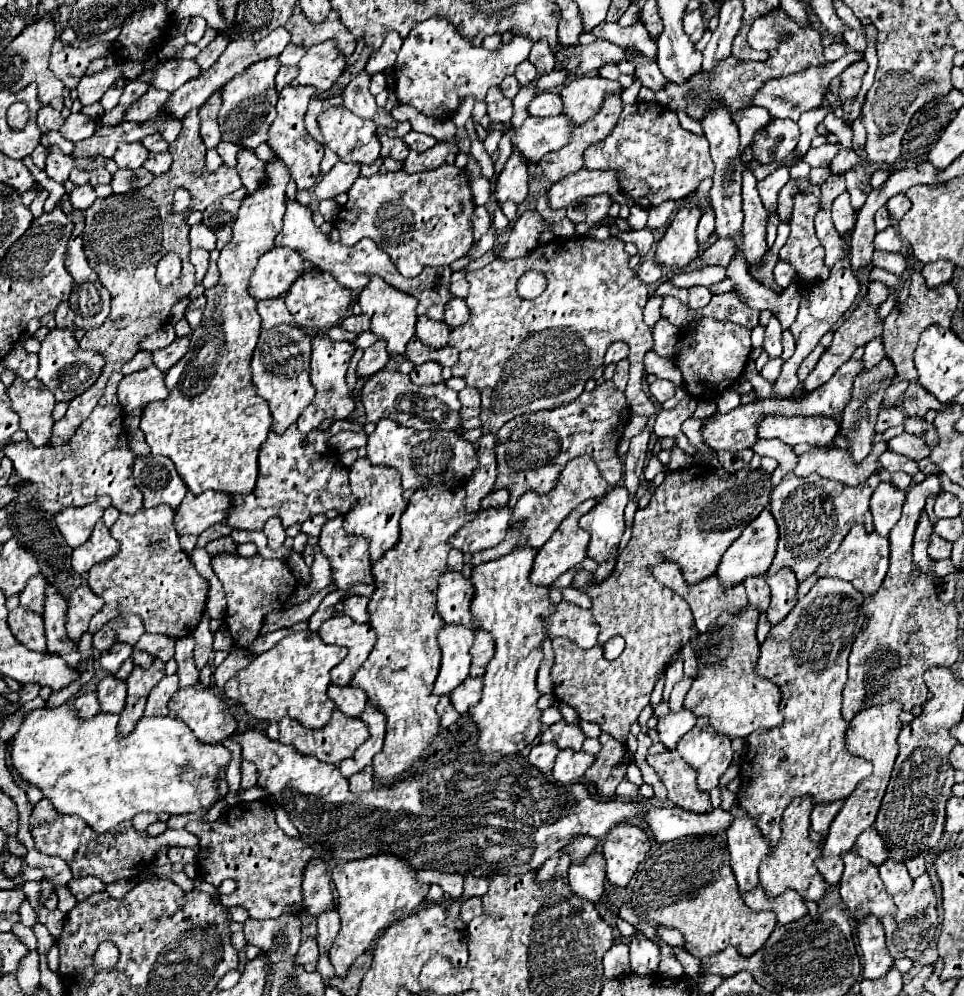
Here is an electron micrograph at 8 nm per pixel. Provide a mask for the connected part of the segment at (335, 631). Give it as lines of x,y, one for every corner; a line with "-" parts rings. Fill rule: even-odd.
332,617
330,621
322,623
318,635
324,643
342,645
348,649
348,655
342,659
342,663
338,663
330,671
334,685
348,685
352,675
366,661
368,653
374,647
376,641
374,629
368,623
358,625
350,617

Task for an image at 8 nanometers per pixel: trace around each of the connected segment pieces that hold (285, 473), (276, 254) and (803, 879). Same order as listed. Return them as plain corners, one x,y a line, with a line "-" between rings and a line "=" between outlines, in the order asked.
290,425
282,435
270,431
268,439
262,443
260,447
260,473
258,473
258,481
256,487
250,495
246,497
238,497
238,495
230,495
232,499
232,507
228,509
226,515
226,525
236,527
236,529
246,529
246,531
262,531
264,523
268,517
280,517
284,527
290,527
294,523
304,523
308,517
318,515
318,513
326,513
328,509
336,509
338,513
346,513
352,505
354,505
354,497
350,493
348,487
348,469
338,463
338,455
334,452
328,443
330,435
326,431
310,431
308,435
300,433
296,425
=
274,247
258,259
250,293
256,299
270,299
288,293
290,285
302,275
304,261
294,249
=
796,797
784,811
782,839
760,865
760,885
766,893
766,897
770,897
770,899
782,895
786,889
794,889
804,899
816,901
816,903
826,895
826,881
822,879
820,871
816,867
816,861
822,857
822,849
818,843
812,843
808,839
812,807
814,805
808,797

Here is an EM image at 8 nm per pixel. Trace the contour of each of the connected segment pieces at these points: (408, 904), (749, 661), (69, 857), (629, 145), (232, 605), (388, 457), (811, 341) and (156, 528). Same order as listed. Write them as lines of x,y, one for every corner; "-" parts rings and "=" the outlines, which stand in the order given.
374,855
348,861
342,871
332,873
332,883
338,893
336,909
340,915
340,931
328,955
338,977
346,977
354,959
366,953
372,941
386,927
390,927
402,915
414,911
428,893
428,885
418,883
414,879
414,871
394,855
=
748,605
734,615
720,615
714,625
696,639
698,675
686,693
684,707
696,717
708,717
710,727
730,739
748,737
756,729
772,729
784,721
778,709
780,689
772,681
758,677
752,669
758,657
756,621
758,609
=
40,799
34,807
34,813
30,817
30,831
34,837
34,845
40,853
58,855
60,859
64,859
68,863
68,867
72,869
74,877
94,875
106,885
114,883
114,881
122,881
122,879
134,879
134,877
140,877
142,873
146,873
146,869
150,867
150,863
154,859
154,853
162,845
198,849
198,837
194,837
192,833
188,833
184,829
182,831
168,829
158,837
150,837
146,833
136,831
130,821
118,825
110,833
96,835
80,817
56,813
54,807
50,805
50,801
46,801
46,799
=
642,103
624,105
612,133
584,151
586,169
612,169
618,173
622,193
636,205
650,209
668,199
682,199
714,173
706,137
698,137
680,127
678,117
664,105
=
220,553
218,557
212,557
212,569
226,591
228,607
224,619
234,647
250,647
250,641
258,637
264,617
270,611
284,607
284,603
296,589
296,579
284,559
264,559
260,553
252,557
=
382,419
376,425
376,431
368,437
368,459
378,467
392,467
400,471
402,487
404,489
430,489
438,485
450,485
454,489
456,483
466,483
470,479
470,473
478,469
478,457
472,443
468,443
458,431
442,431
442,429
426,429
416,431
410,427
402,427
392,419
=
844,257
844,259
840,259
840,261
832,267
830,277
828,277
822,285
808,287
808,289
802,293
798,317
796,317
794,325
790,327
790,331
792,331
792,335
794,335
794,339
796,339
796,353
794,353
788,361
784,361
780,377
772,383
772,391
774,391
776,397
790,397
790,395
798,389
798,385
800,385
800,381
798,381
798,377
796,377
798,365
800,365
800,363
808,357
808,353
818,345
818,341
822,339
822,335
832,329
832,325
842,317
842,313
850,309
850,305
854,303
858,291
860,291
860,283
856,281
856,277
854,277
854,273
852,273
850,259
=
158,505
154,509
140,509
134,515
122,513
110,527
110,535
118,541
120,549
110,561
100,561
88,571
90,589
104,599
104,607
90,619
90,633
96,633
114,617
132,613
142,617
146,633
180,639
196,629
206,609
208,581
180,549
172,517
174,511
168,505

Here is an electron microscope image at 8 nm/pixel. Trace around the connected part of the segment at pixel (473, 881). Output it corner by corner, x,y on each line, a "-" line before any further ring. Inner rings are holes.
466,875
466,885
464,885
464,897
482,897
488,891
488,879
486,877
472,877

